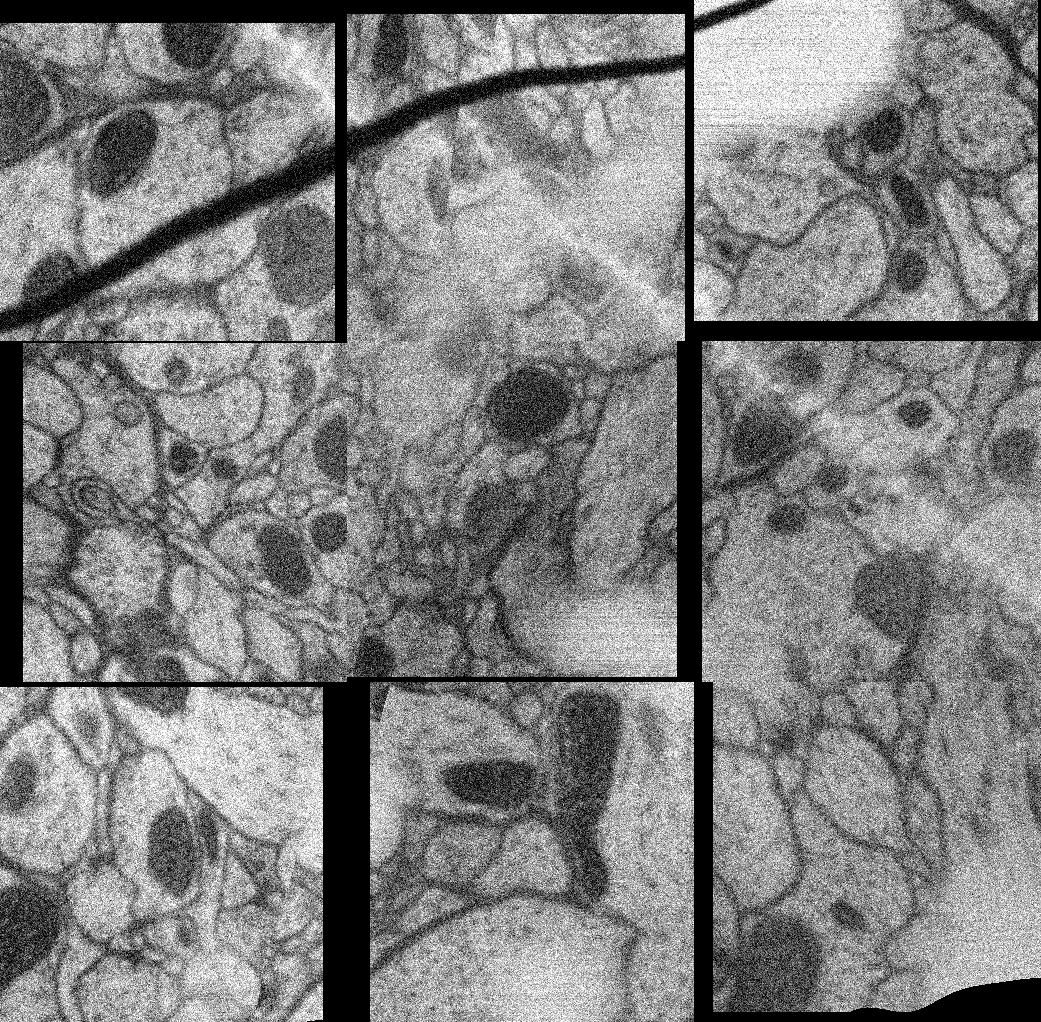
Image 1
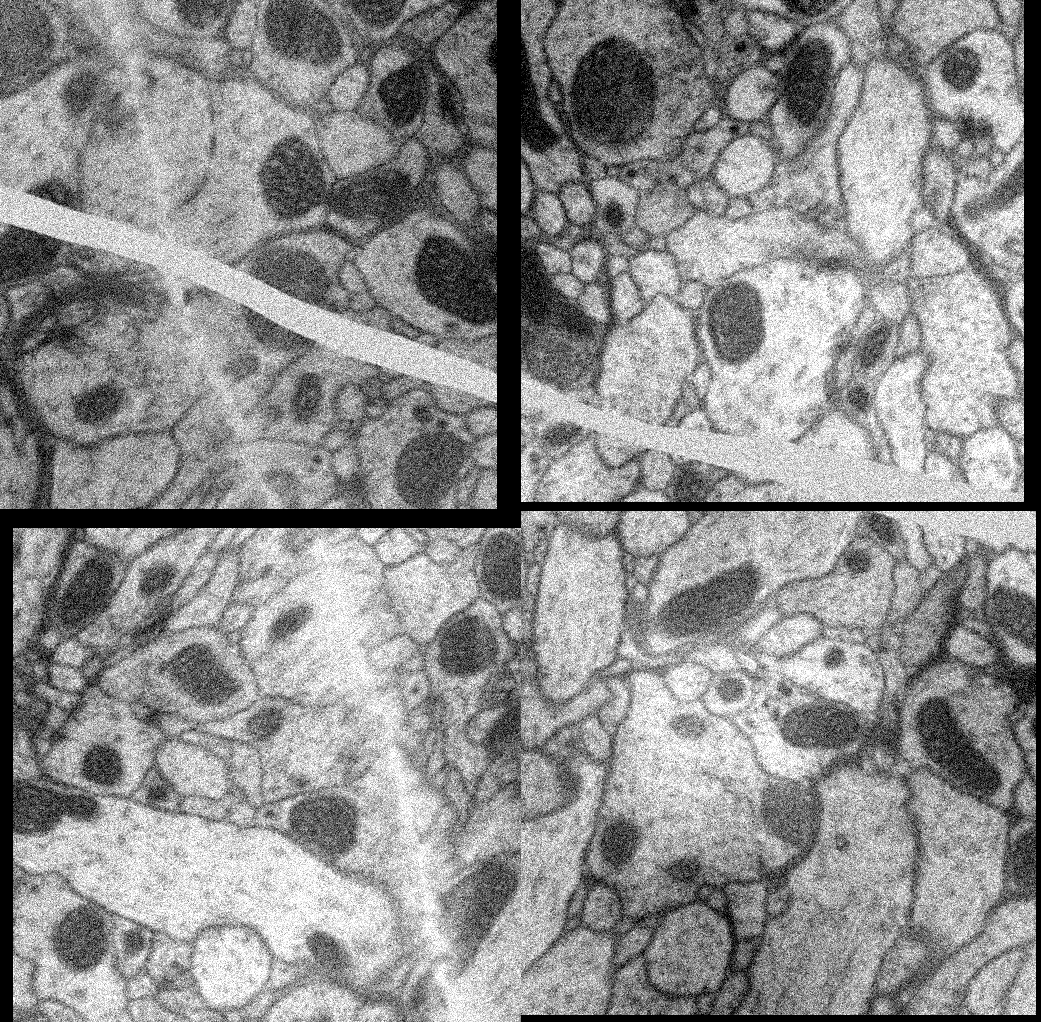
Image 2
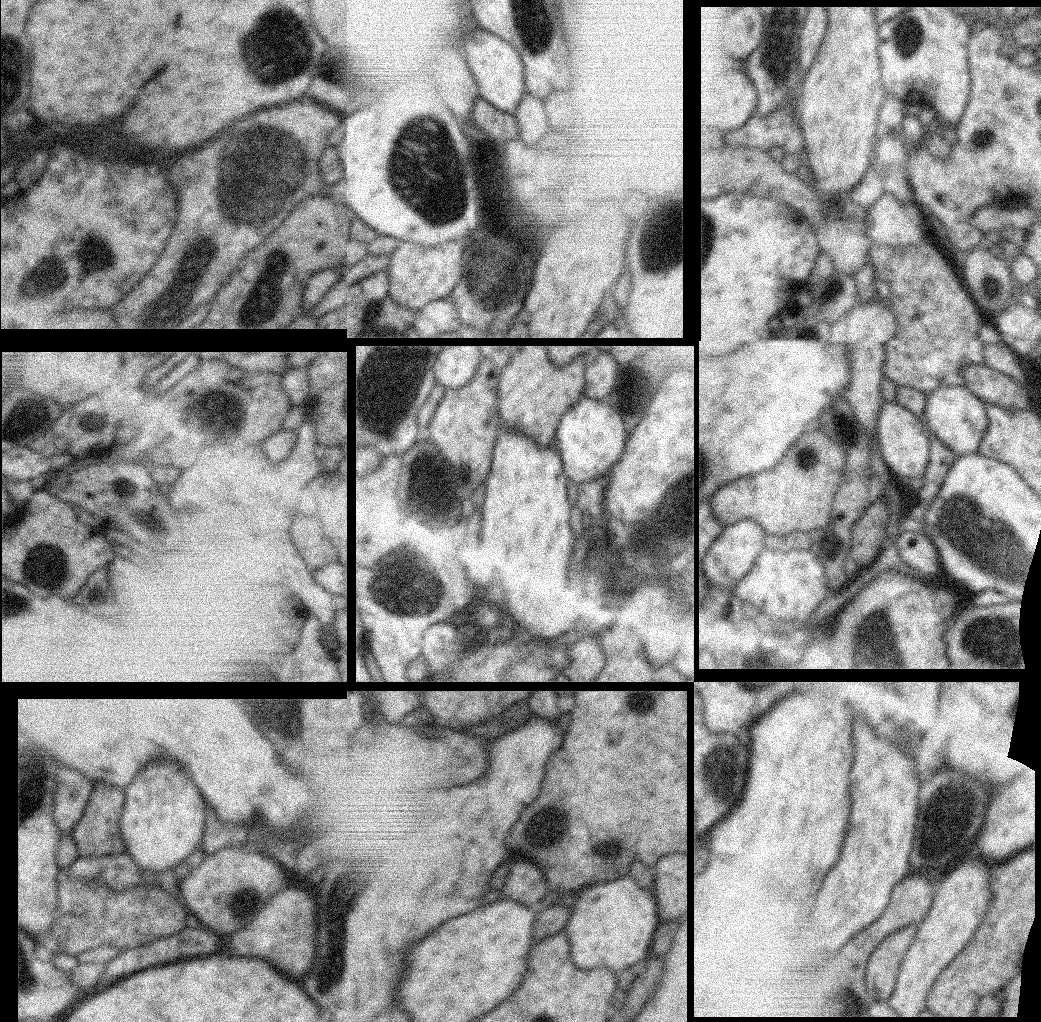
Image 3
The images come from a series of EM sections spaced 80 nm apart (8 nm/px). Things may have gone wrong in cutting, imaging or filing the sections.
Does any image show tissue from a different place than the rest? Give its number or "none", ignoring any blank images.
none

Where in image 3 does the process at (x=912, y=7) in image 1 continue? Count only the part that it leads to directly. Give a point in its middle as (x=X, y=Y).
(x=887, y=224)

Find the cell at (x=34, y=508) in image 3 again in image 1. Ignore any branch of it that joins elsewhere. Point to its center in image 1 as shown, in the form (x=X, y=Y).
(x=218, y=634)

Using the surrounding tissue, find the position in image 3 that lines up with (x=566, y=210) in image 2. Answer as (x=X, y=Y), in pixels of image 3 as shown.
(x=543, y=108)

